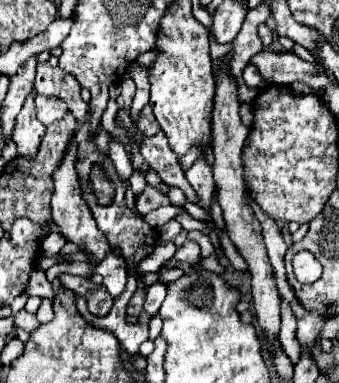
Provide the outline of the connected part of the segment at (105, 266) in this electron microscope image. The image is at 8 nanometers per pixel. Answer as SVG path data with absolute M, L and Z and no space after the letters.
M108 253L96 267L94 273L104 277L104 285L112 297L118 297L126 287L126 267L124 259L120 259L116 253Z

